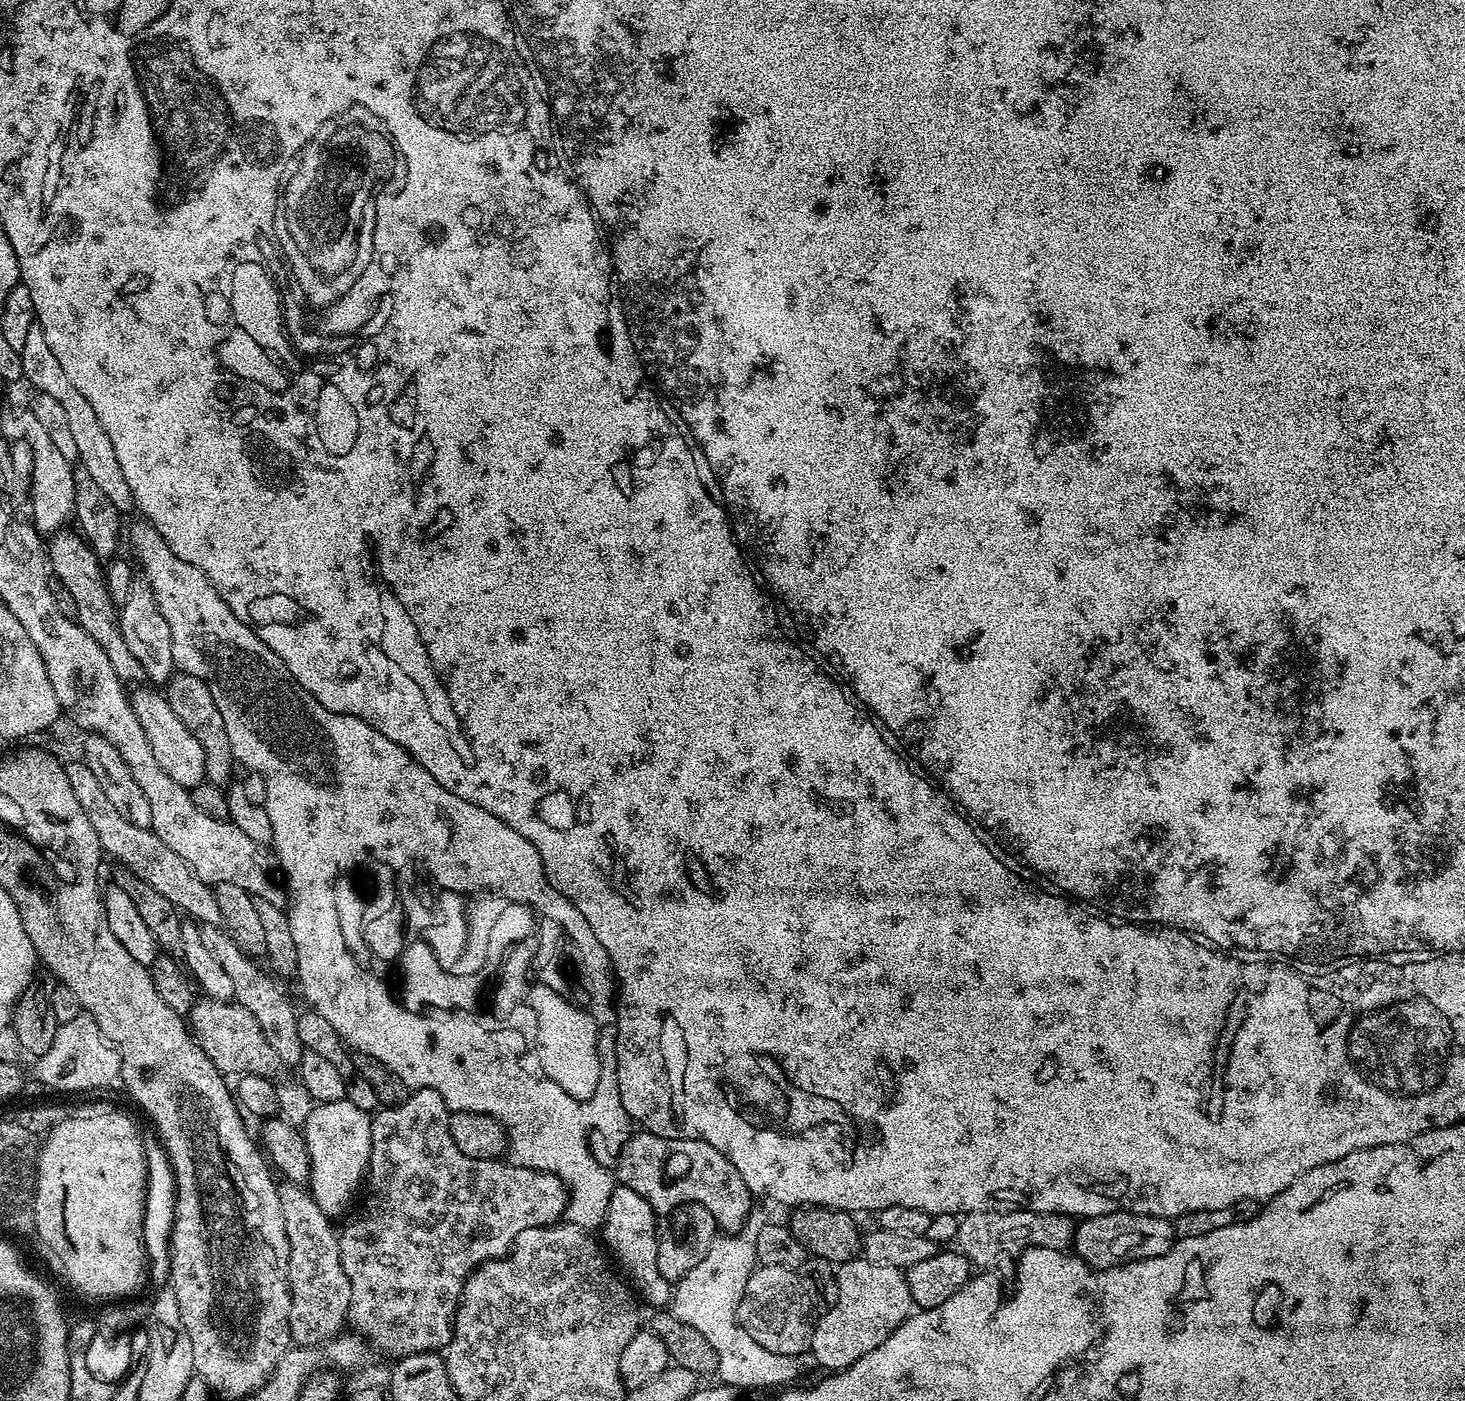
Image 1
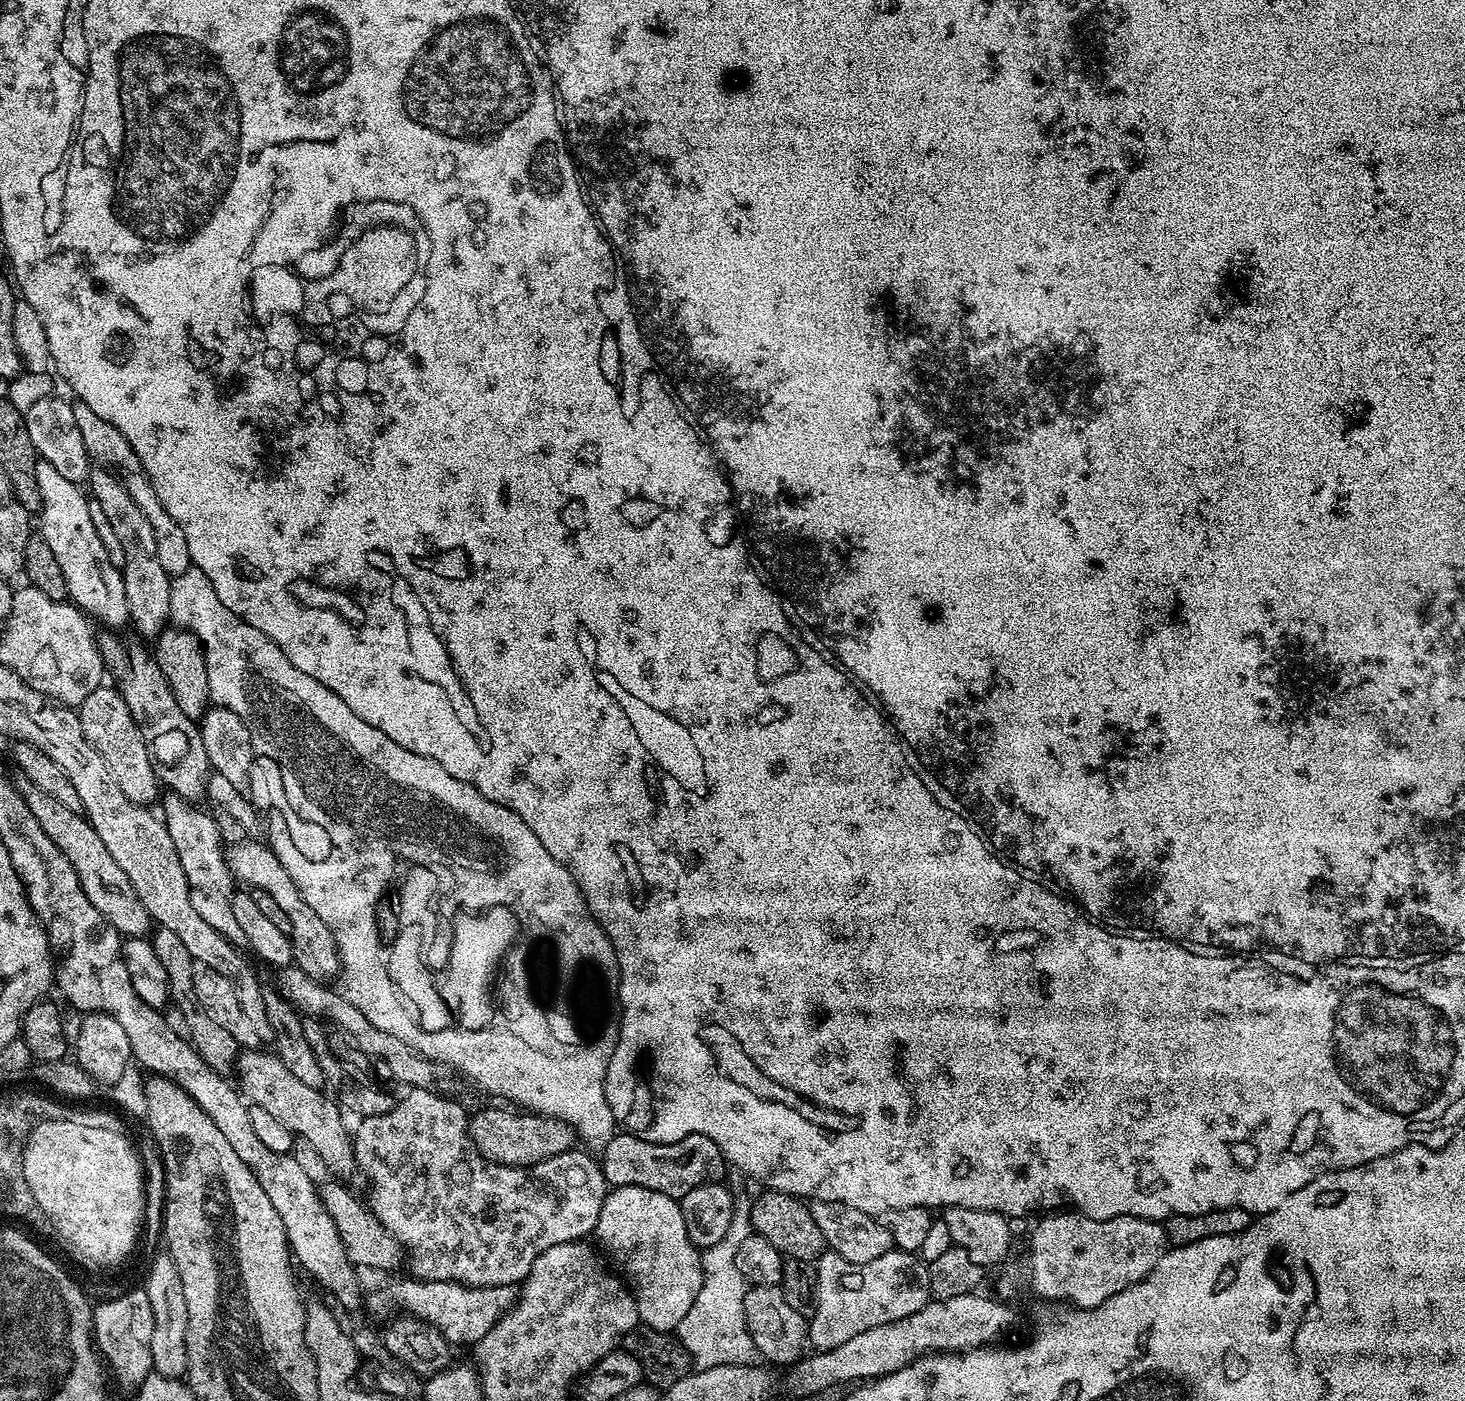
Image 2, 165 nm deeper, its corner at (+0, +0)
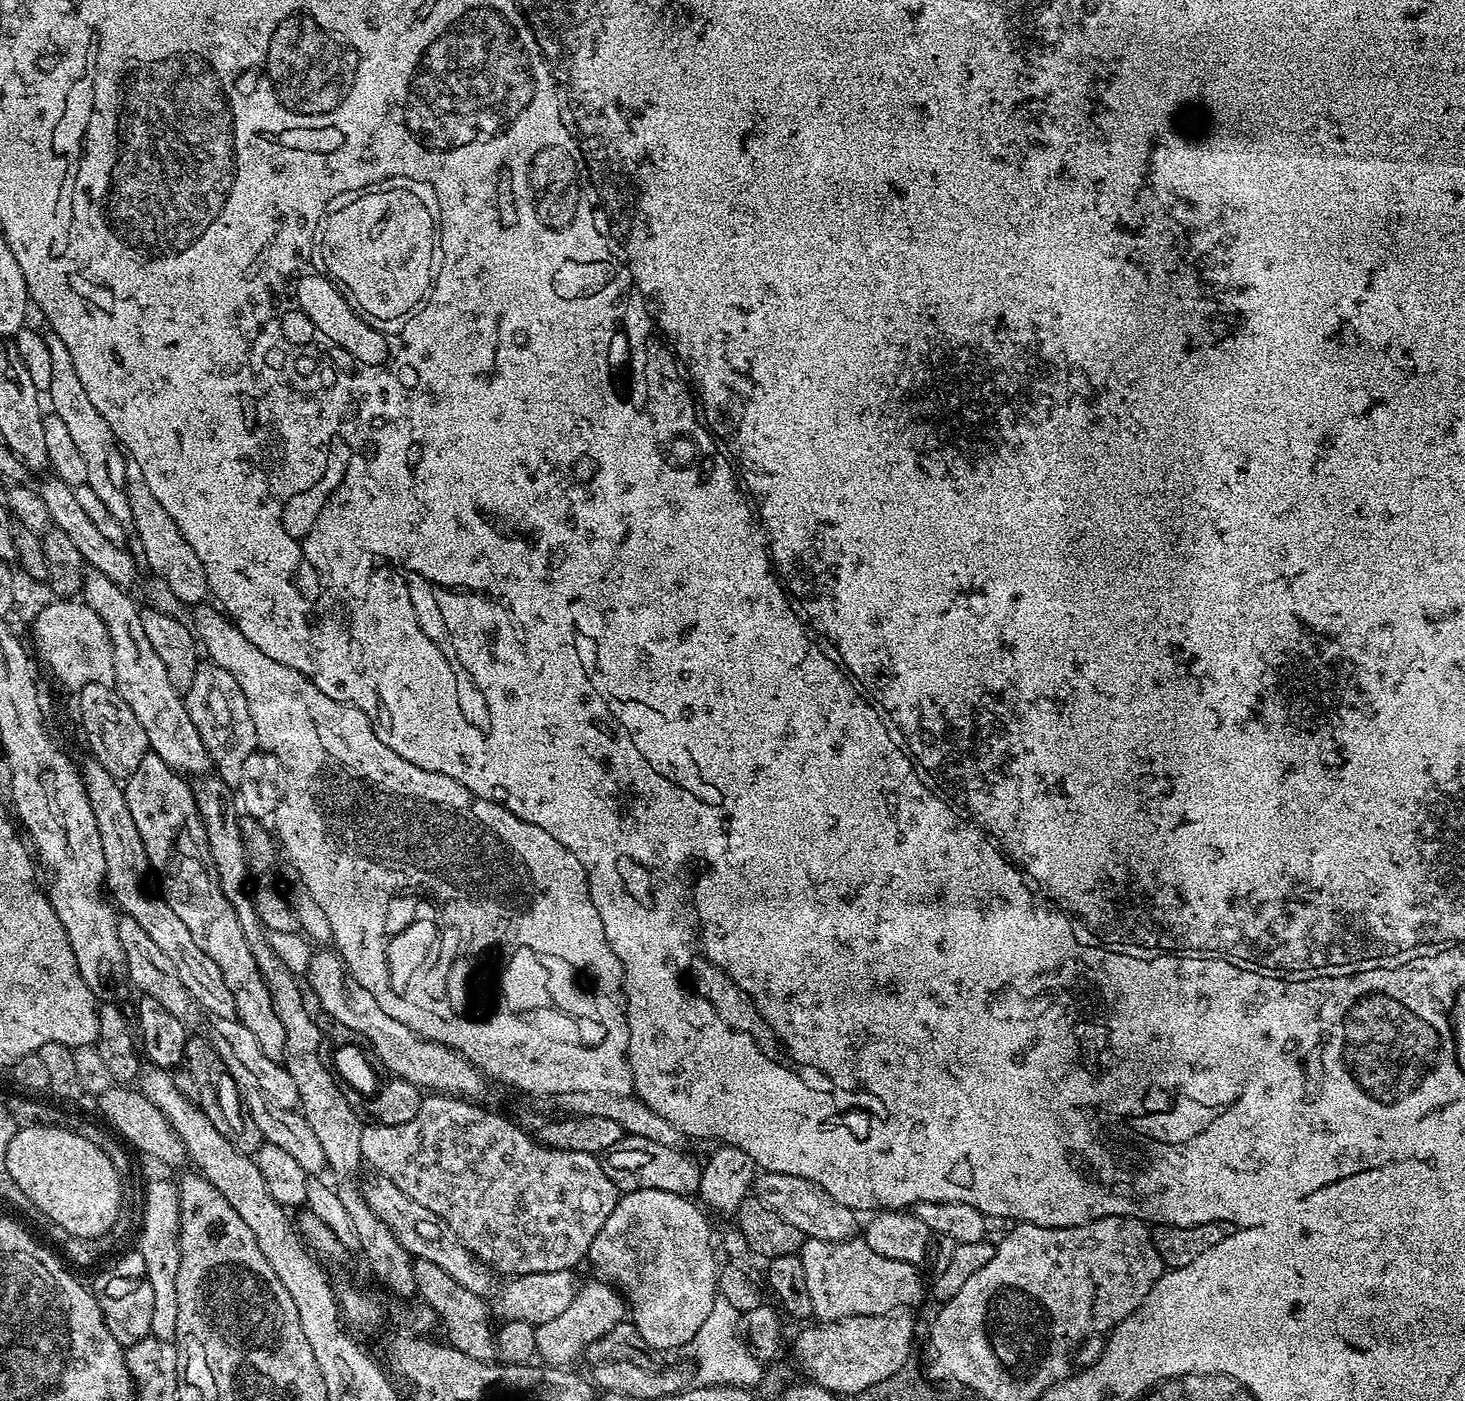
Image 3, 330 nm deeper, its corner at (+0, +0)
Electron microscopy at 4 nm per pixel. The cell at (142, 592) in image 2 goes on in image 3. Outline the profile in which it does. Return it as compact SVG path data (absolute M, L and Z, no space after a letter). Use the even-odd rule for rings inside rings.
M51 330L44 332L46 347L50 350L50 390L46 394L46 400L52 403L51 415L62 418L66 422L66 431L74 437L74 442L78 445L78 450L82 450L82 458L86 458L86 478L90 490L102 498L106 505L106 510L118 518L118 522L125 526L132 523L132 510L128 501L128 493L123 487L116 485L116 480L112 477L112 468L108 465L108 459L112 456L112 444L114 437L110 426L94 410L94 402L90 402L90 397L86 395L86 386L82 386L82 381L78 378L78 370L74 370L74 361L70 358L70 350L66 350L62 338L54 334Z

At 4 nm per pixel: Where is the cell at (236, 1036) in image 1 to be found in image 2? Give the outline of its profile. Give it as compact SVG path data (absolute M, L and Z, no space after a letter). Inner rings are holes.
M244 1050L241 1051L238 1057L238 1072L240 1068L238 1088L245 1101L251 1106L262 1106L262 1110L266 1110L272 1117L278 1118L278 1122L282 1122L282 1126L286 1126L286 1130L290 1130L293 1137L302 1138L310 1147L313 1147L333 1177L344 1178L340 1176L357 1175L354 1140L350 1135L350 1128L344 1125L345 1113L339 1103L332 1098L327 1100L323 1096L325 1093L321 1089L305 1086L301 1080L294 1078L294 1074L290 1074L290 1070L286 1070L286 1066L280 1061L279 1056L271 1051L268 1051L269 1053L264 1051Z

